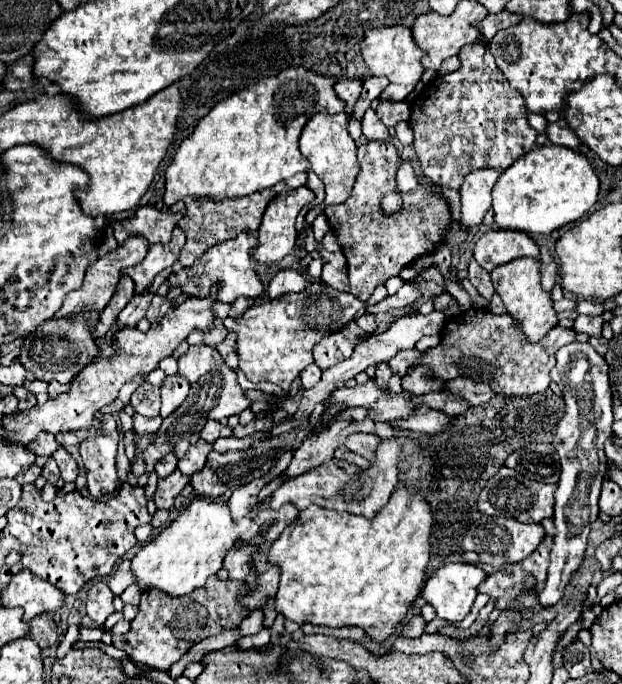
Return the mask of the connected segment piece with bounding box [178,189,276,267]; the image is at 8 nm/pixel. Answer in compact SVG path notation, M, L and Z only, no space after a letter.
M264 189L252 195L244 195L244 197L236 197L236 199L200 199L200 197L184 197L186 203L186 215L180 219L180 227L186 231L186 245L182 247L180 253L180 265L182 267L192 267L192 263L204 255L210 247L226 241L226 239L234 239L236 235L248 231L254 233L260 227L262 215L268 207L268 203L276 197L274 189Z

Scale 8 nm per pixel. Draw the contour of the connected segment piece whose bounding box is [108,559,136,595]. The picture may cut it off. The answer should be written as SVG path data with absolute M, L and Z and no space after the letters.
M124 559L124 561L118 565L118 569L110 575L108 587L114 591L114 595L122 595L124 589L126 589L128 585L132 585L134 581L136 581L136 577L134 577L134 573L132 573L130 559Z

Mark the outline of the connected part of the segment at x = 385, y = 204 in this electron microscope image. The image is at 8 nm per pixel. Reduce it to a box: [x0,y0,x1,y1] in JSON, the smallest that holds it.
[380,191,402,215]

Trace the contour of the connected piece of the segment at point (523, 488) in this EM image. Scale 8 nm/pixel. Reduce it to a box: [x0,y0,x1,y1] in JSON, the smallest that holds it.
[478,467,556,523]

